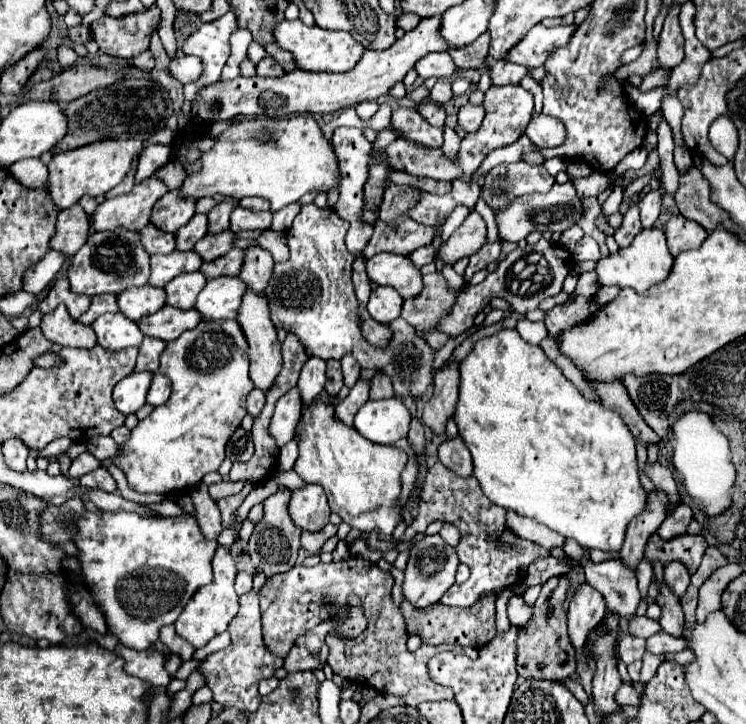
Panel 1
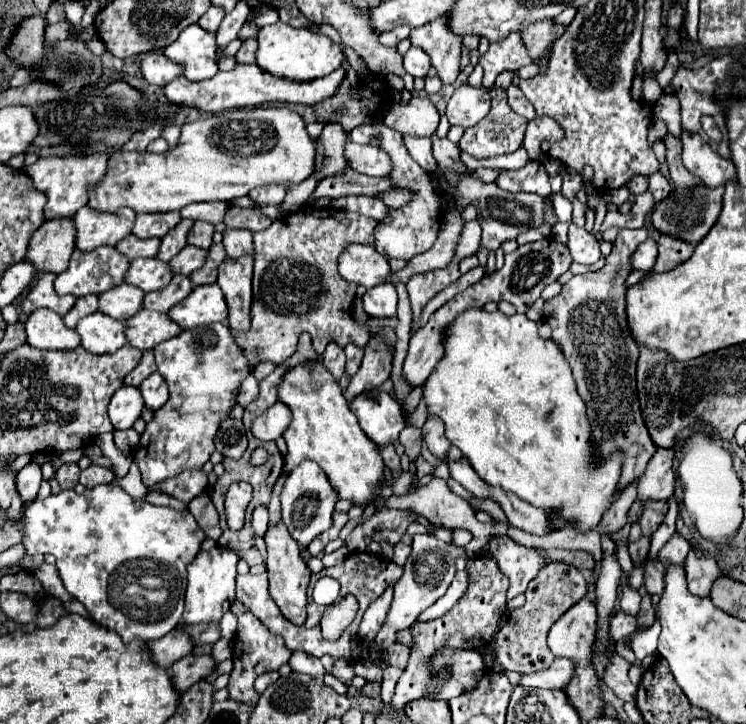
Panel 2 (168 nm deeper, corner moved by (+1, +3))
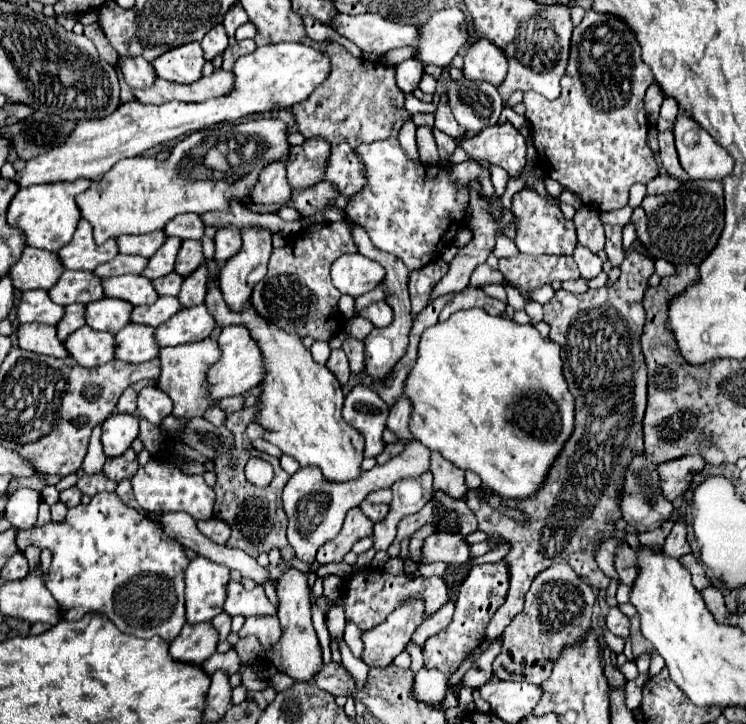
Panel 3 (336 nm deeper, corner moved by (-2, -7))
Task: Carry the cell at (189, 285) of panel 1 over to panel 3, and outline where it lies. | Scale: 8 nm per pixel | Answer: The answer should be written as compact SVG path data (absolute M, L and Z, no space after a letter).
M160 296L150 306L136 306L132 310L132 322L136 324L148 324L148 326L160 326L170 316L174 316L180 310L178 296Z

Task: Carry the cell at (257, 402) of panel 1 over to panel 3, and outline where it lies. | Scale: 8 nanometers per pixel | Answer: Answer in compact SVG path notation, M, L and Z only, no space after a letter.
M232 396L232 398L220 400L220 408L222 408L226 414L238 412L238 410L242 410L242 406L244 406L244 396Z

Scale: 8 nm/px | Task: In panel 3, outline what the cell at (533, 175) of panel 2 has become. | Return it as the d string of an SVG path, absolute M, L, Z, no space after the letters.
M524 188L514 194L512 198L512 212L516 214L518 232L516 232L516 246L524 254L572 254L576 246L576 230L574 222L566 220L558 206L550 206L546 198L542 198L536 190Z

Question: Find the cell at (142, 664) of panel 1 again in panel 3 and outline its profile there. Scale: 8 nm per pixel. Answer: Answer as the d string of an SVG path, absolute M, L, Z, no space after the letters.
M208 622L184 624L182 632L170 644L170 654L178 662L200 666L216 652L216 644L218 644L218 634Z

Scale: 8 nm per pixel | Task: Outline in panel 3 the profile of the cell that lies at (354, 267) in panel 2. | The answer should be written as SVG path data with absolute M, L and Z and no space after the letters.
M342 254L332 264L332 284L348 296L362 296L384 280L384 268L362 254Z

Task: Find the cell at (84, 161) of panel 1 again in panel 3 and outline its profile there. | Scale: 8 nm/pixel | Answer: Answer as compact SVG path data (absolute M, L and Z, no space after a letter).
M74 180L72 184L36 184L32 188L20 188L8 206L8 222L26 232L26 242L44 248L44 250L60 250L74 236L74 230L80 222L80 210L76 204L76 196L90 188L90 180Z

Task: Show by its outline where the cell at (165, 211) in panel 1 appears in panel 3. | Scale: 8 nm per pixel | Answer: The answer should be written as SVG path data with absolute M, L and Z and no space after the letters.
M156 230L152 234L140 234L140 236L120 236L118 248L122 254L140 254L150 258L162 244L166 236L164 230Z

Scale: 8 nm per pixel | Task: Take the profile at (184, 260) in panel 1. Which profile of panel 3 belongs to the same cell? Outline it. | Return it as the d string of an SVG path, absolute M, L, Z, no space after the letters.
M142 274L114 276L114 278L104 280L102 284L104 284L104 294L106 296L132 302L134 306L152 304L158 298L156 290L152 288L152 280L148 280Z

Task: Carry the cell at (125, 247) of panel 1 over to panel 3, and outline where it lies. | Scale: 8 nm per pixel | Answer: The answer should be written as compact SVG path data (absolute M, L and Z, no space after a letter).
M64 270L58 284L48 290L50 300L60 306L68 306L74 302L90 304L104 298L102 278L94 272L72 272Z

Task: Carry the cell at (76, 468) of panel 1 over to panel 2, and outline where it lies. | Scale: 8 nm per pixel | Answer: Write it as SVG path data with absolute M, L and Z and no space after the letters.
M63 464L57 468L57 482L61 486L61 490L71 490L77 486L79 482L79 466L77 464Z

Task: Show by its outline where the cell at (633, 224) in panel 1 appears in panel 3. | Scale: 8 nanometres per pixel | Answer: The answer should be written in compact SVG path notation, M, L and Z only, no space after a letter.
M630 250L620 264L620 278L612 286L586 290L584 294L572 294L566 290L558 290L554 298L544 304L544 322L550 326L550 340L560 344L562 348L562 362L564 362L564 376L568 382L570 392L576 398L576 426L566 442L562 454L554 462L546 484L542 490L528 498L528 500L504 500L508 506L520 508L528 514L528 524L520 526L508 516L502 516L498 510L490 508L484 500L480 490L470 490L466 494L468 508L478 518L478 530L486 534L500 534L508 544L510 550L502 558L508 564L510 572L510 588L508 598L504 606L494 614L494 618L488 624L488 636L486 638L498 638L504 628L512 622L516 614L524 608L524 596L536 578L536 574L550 568L556 560L568 562L576 574L586 580L590 586L606 590L610 578L598 568L596 564L596 552L600 550L600 544L610 540L616 532L616 522L620 520L620 484L624 484L624 468L628 468L628 462L632 462L632 456L636 452L644 450L644 436L642 436L642 418L646 408L646 364L644 354L640 348L640 336L644 330L644 308L642 308L642 296L648 288L648 278L654 272L654 260L648 258L642 252Z

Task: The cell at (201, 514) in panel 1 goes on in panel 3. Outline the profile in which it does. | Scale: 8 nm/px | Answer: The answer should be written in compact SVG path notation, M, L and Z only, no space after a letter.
M208 518L208 520L198 520L198 530L210 538L216 544L226 544L228 536L230 536L230 528L228 524L224 524L224 520L220 518Z

